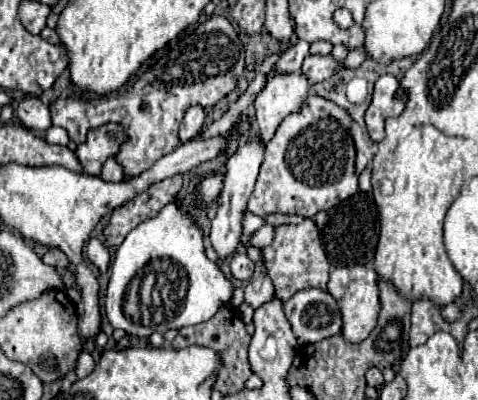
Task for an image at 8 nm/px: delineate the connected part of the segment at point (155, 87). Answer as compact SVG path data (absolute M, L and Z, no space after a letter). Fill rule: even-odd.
M208 16L204 22L188 28L180 38L172 40L168 44L166 52L144 74L140 74L136 78L136 82L130 86L130 90L126 90L122 94L110 94L110 96L98 96L98 98L70 96L70 98L54 100L50 104L52 124L62 126L74 144L86 142L88 132L96 130L100 124L108 124L108 122L120 124L124 128L126 140L122 142L120 150L114 154L114 160L124 168L126 178L134 178L134 176L140 176L142 172L146 172L156 160L174 152L180 146L178 126L188 108L192 108L194 104L198 104L202 108L212 108L218 100L226 98L236 88L236 82L242 76L242 72L244 72L244 46L240 42L236 30L224 16Z

